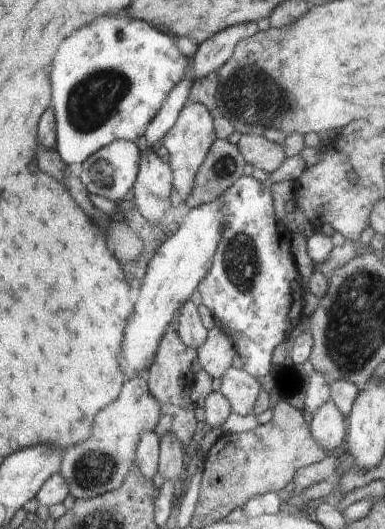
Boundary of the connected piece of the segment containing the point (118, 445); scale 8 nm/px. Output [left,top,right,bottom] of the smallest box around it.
[59,376,160,500]

